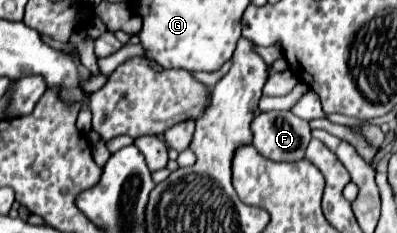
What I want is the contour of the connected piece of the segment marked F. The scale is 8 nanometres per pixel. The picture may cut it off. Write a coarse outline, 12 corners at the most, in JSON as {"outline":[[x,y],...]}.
{"outline":[[290,111],[258,113],[254,147],[272,161],[300,161],[308,121]]}

